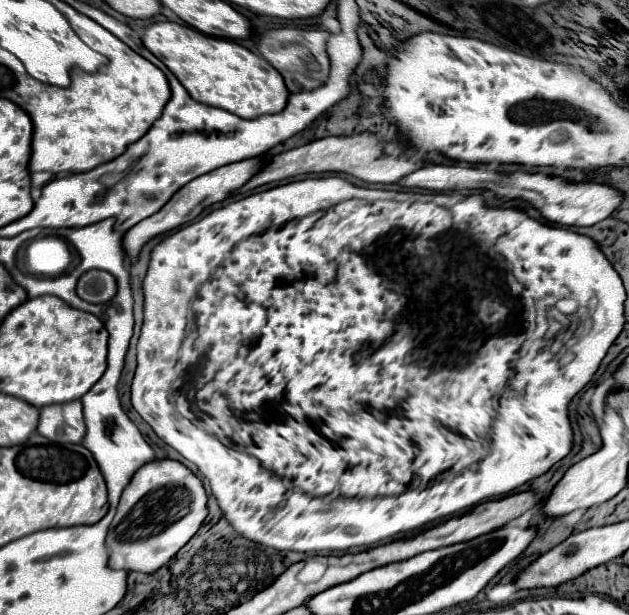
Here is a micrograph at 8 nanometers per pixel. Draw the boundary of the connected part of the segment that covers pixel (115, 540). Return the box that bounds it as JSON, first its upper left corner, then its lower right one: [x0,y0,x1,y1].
[106,460,208,574]

